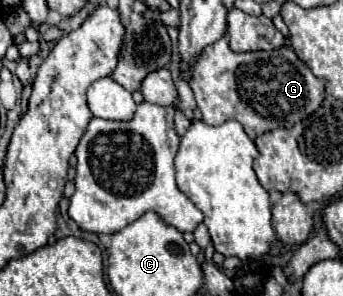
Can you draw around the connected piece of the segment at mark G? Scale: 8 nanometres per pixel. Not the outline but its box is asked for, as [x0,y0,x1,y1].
[189,35,325,139]

